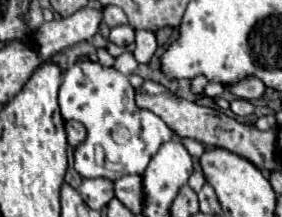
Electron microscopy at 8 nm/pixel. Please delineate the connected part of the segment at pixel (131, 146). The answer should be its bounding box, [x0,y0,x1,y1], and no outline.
[58,62,174,178]

